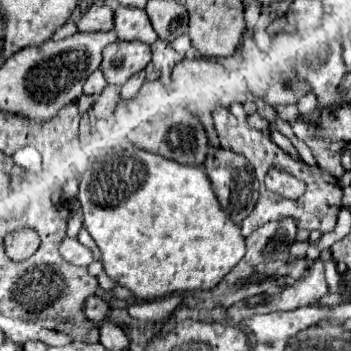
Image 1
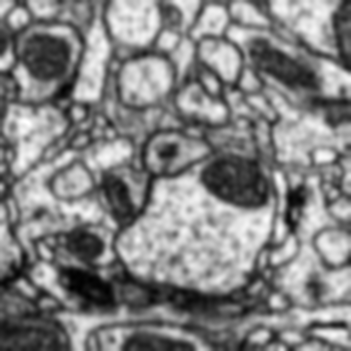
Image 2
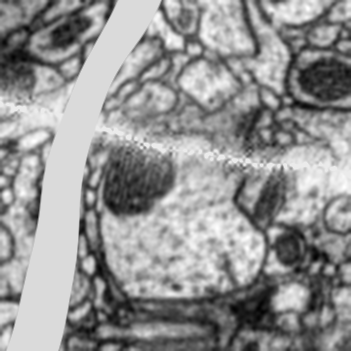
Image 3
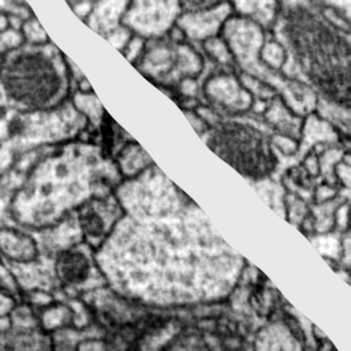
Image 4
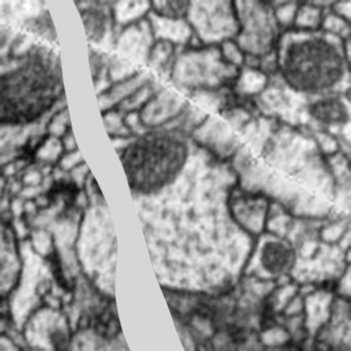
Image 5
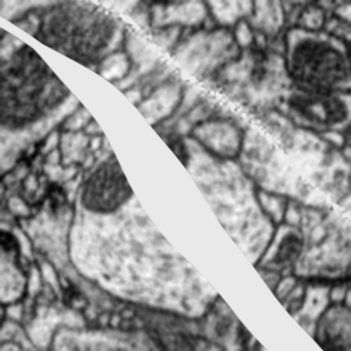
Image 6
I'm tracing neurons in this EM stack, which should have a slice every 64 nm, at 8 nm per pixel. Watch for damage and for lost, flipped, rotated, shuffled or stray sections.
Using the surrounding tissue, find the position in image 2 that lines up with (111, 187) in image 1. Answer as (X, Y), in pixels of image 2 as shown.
(246, 192)

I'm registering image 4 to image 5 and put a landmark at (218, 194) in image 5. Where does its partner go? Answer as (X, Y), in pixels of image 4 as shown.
(131, 207)

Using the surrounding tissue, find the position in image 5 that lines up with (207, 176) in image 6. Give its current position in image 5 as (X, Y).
(194, 181)

